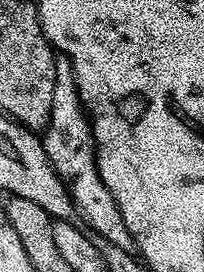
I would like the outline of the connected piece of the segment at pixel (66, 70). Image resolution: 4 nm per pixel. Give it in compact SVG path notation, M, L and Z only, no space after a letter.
M63 57L56 61L56 92L52 92L52 112L41 141L48 160L69 190L77 213L86 217L85 225L94 226L98 233L107 238L105 241L109 245L129 251L134 246L134 241L120 216L112 192L108 192L104 180L98 175L98 163L94 161L94 134L90 130L82 102L78 99L70 61Z

